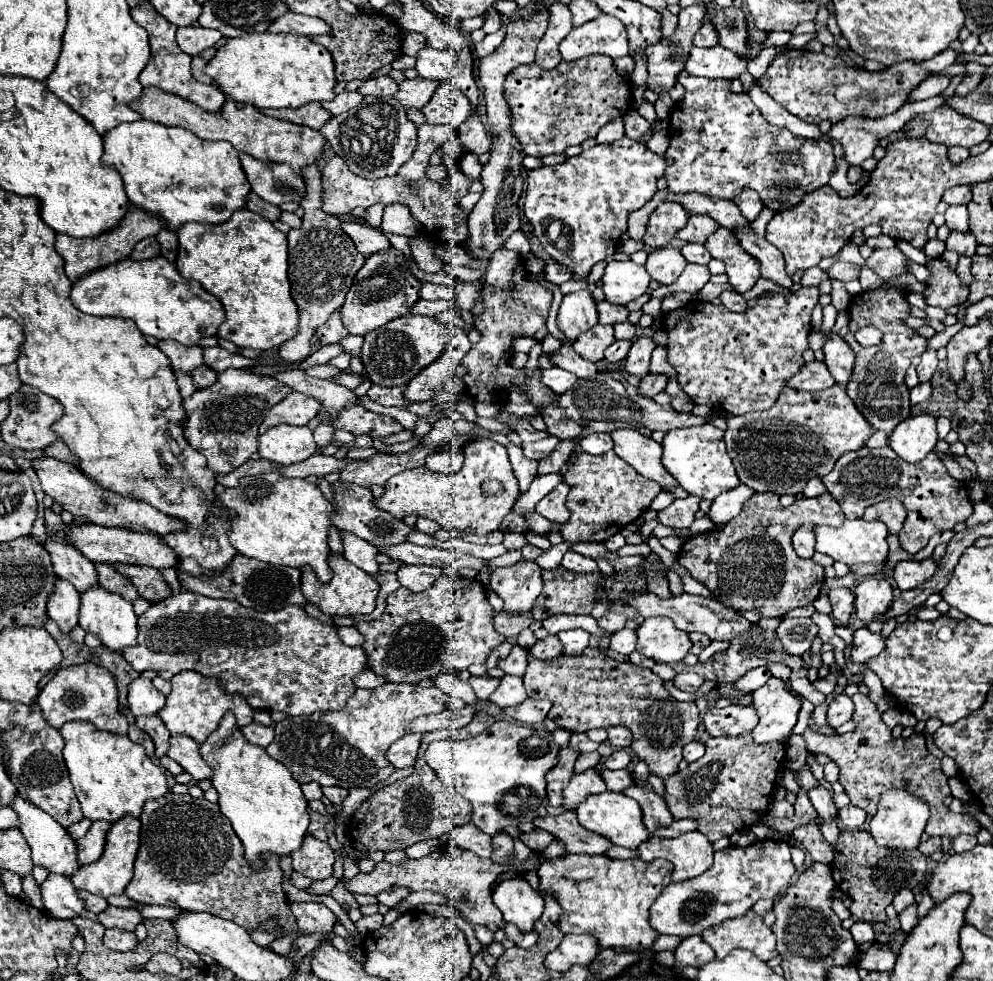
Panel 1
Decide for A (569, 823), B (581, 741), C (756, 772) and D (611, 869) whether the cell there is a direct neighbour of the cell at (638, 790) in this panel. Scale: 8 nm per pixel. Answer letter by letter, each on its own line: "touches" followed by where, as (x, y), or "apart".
A: apart
B: apart
C: touches (668, 808)
D: apart

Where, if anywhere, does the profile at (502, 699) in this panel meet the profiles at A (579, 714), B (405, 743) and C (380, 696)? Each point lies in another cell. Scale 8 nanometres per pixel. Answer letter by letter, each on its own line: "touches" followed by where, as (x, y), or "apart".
A: touches (524, 686)
B: apart
C: apart

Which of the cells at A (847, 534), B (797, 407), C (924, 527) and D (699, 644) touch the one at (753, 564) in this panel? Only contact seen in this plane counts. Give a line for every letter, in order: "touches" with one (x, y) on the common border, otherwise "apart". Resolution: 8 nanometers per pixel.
A: touches (830, 524)
B: touches (769, 491)
C: touches (838, 504)
D: apart

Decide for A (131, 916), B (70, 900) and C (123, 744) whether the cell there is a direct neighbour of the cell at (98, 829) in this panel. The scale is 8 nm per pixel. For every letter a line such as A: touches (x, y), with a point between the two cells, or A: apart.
A: apart
B: apart
C: touches (103, 819)

